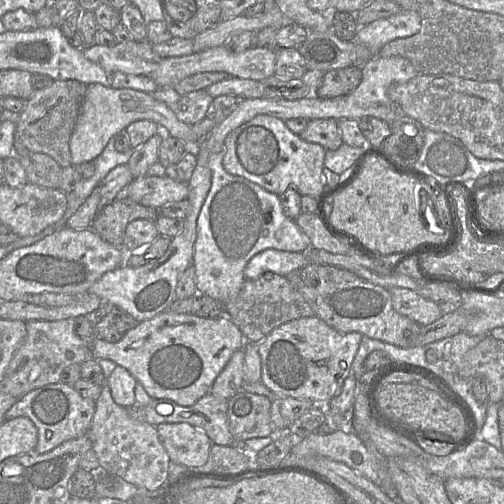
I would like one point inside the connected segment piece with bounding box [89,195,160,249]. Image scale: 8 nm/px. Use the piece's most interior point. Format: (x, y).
(110, 223)

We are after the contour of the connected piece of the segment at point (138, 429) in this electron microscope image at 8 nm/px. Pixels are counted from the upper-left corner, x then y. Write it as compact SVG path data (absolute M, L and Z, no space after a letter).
M107 379L101 386L101 394L95 401L95 413L88 431L100 467L109 475L137 486L140 492L159 492L168 482L170 458L158 437L156 427L132 419L125 407L116 404Z

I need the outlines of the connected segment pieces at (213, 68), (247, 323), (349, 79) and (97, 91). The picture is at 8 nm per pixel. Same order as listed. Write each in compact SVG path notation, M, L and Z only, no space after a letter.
M224 45L190 55L162 58L158 67L149 75L159 88L173 87L176 83L197 73L225 72L230 77L263 81L275 75L276 51L267 46L253 46L241 53L234 53Z
M266 272L255 280L245 280L237 298L226 305L226 313L240 329L246 342L260 343L274 328L304 317L316 316L305 298L291 286L286 277Z
M361 66L330 70L325 73L320 87L315 91L319 98L335 98L347 95L360 84L362 79Z
M99 83L89 84L80 108L75 128L70 139L72 165L93 161L104 150L110 139L125 130L134 121L150 120L161 129L161 133L181 140L186 153L197 156L200 139L194 128L178 119L175 110L156 99L153 94L134 89L115 89Z

